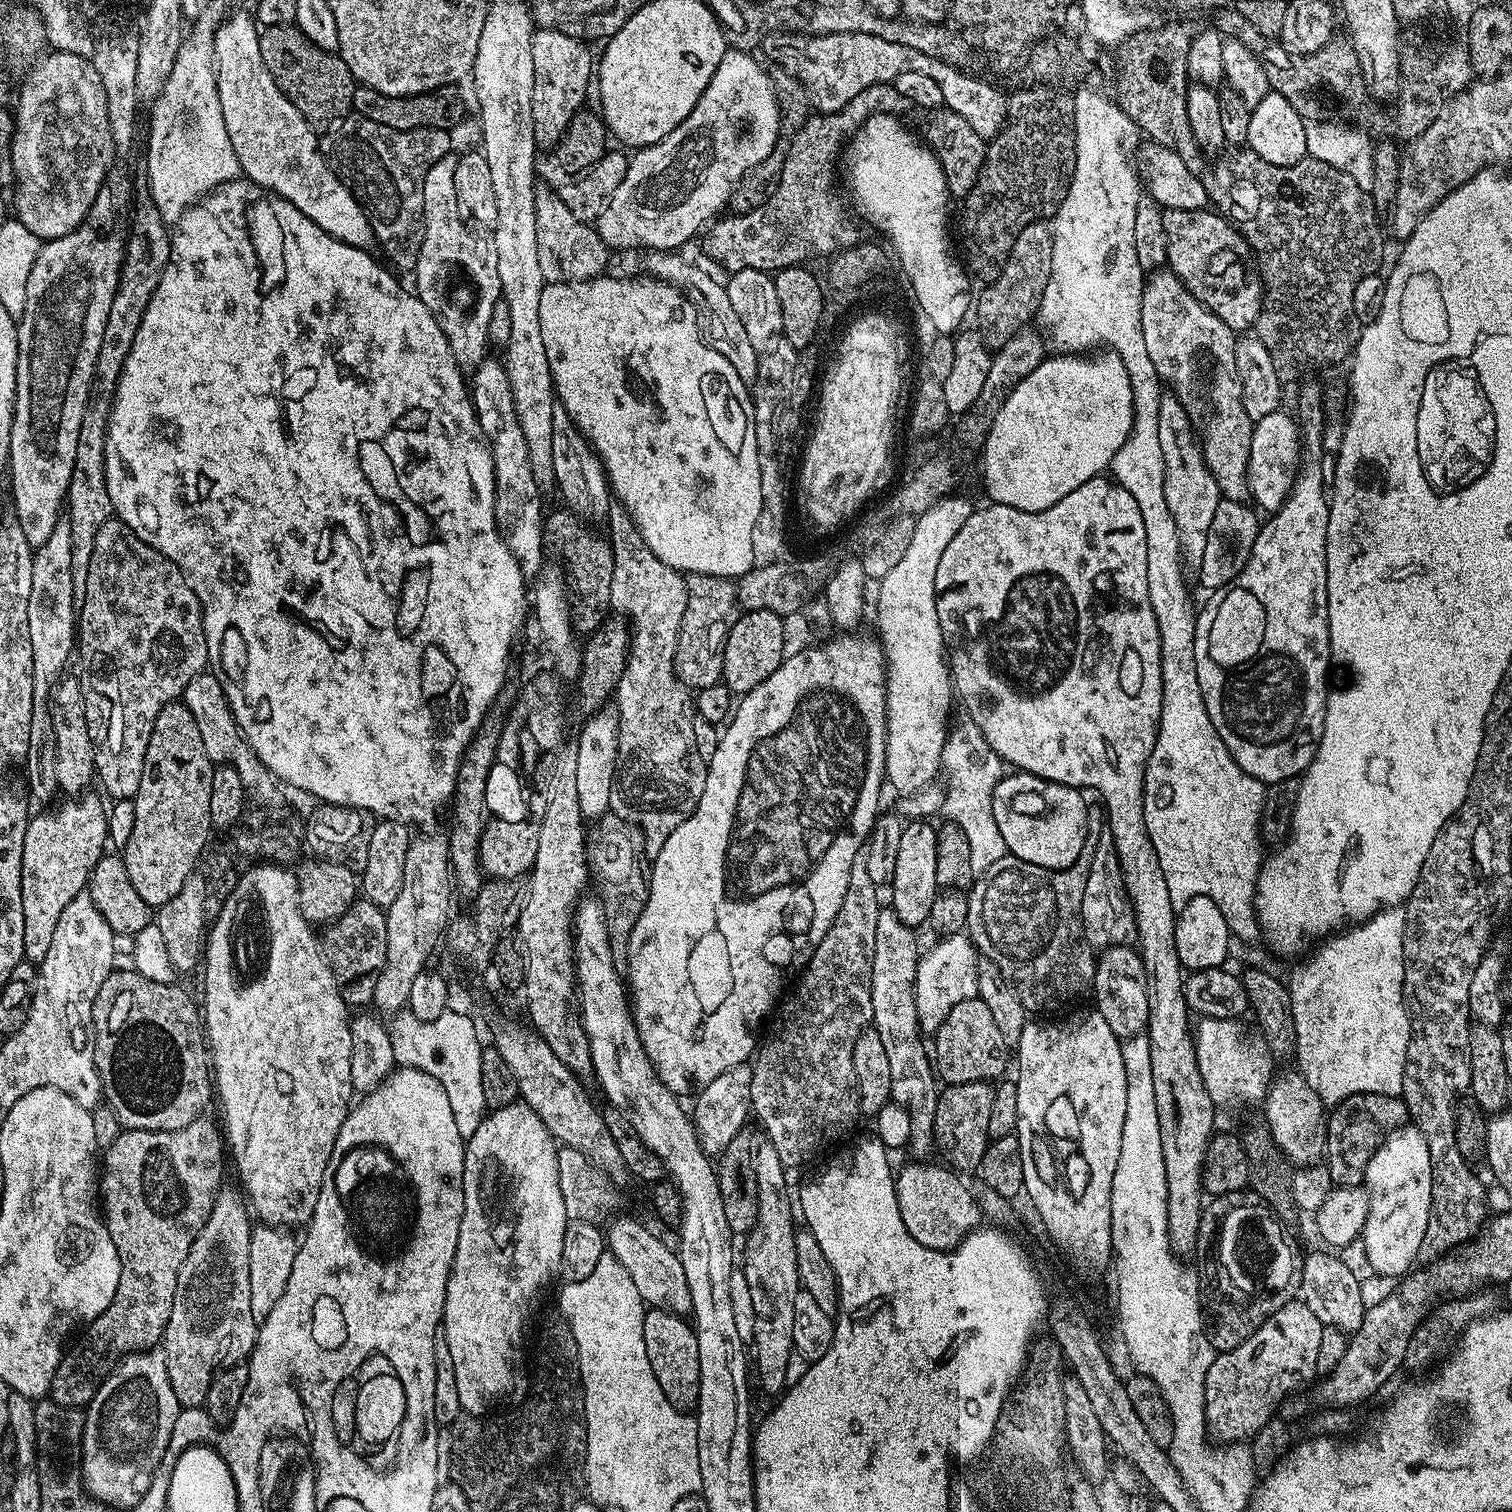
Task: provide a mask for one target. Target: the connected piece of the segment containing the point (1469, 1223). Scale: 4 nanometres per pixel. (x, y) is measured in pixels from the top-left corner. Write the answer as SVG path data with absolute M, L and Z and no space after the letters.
M1457 1122L1452 1123L1452 1132L1448 1136L1440 1136L1440 1140L1448 1140L1440 1152L1448 1152L1448 1156L1440 1156L1440 1160L1430 1160L1431 1166L1431 1208L1430 1222L1426 1226L1426 1238L1423 1239L1423 1257L1437 1259L1462 1245L1469 1243L1479 1235L1488 1218L1486 1214L1486 1194L1483 1184L1472 1172L1467 1159L1464 1159L1456 1144Z

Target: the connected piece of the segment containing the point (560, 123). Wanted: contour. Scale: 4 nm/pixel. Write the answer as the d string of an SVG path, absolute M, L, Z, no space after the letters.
M540 28L533 31L532 34L532 53L534 54L534 98L532 99L532 121L534 122L534 138L537 145L541 149L552 148L555 149L559 145L560 139L564 136L565 130L570 126L570 122L576 116L577 112L581 111L585 107L584 99L588 96L588 83L593 83L594 80L594 56L588 53L589 45L583 40L574 38L570 34L562 34L558 30L553 28Z

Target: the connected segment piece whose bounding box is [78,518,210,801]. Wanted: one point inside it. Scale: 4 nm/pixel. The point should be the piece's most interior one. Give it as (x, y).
(140, 620)

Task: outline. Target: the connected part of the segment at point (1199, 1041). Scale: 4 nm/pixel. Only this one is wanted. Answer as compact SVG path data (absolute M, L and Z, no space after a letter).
M1201 1017L1194 1026L1196 1061L1204 1089L1217 1107L1263 1103L1274 1079L1274 1054L1262 1036L1243 1028L1239 1019Z

